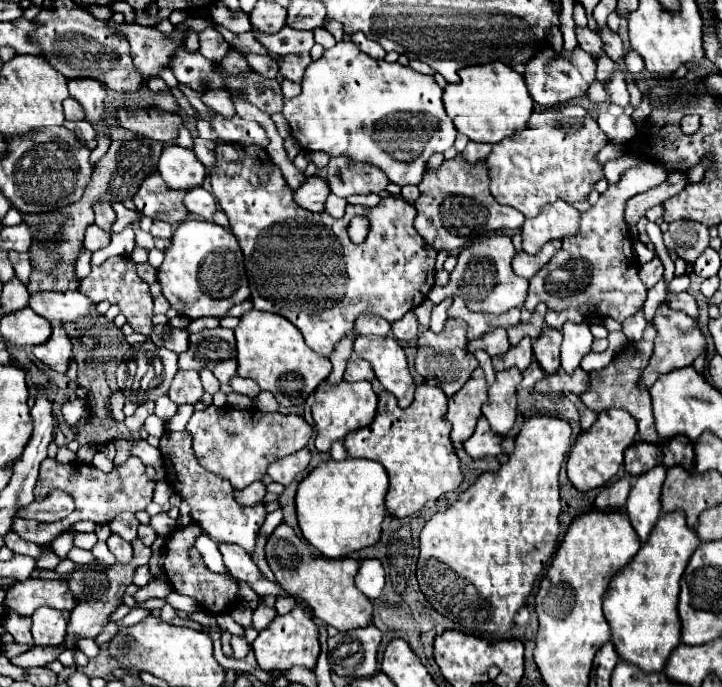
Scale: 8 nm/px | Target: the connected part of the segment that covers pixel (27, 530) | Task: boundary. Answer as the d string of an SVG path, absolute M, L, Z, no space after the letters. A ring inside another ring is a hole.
M47 457L40 465L34 497L44 499L52 489L64 489L66 493L70 493L74 497L74 501L76 501L74 513L56 523L36 523L36 521L26 521L26 519L16 517L14 531L22 539L32 541L36 545L48 545L48 543L52 543L52 539L56 535L60 535L64 529L72 527L78 521L94 521L98 525L104 525L104 523L110 523L122 511L130 511L130 513L144 511L144 507L152 501L154 481L150 481L146 477L146 467L142 465L142 461L138 457L130 457L122 467L114 467L110 473L104 473L88 463L74 461L74 463L62 464L56 459Z

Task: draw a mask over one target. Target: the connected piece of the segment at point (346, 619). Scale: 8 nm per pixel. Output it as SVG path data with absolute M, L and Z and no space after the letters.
M280 523L266 541L266 561L276 575L280 587L312 607L314 615L338 631L370 625L372 603L354 585L354 575L360 567L356 559L326 559L312 545L308 545L290 525Z

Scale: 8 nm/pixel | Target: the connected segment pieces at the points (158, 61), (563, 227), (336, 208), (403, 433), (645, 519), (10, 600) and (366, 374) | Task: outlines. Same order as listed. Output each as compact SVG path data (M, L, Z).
M112 19L104 21L106 27L112 27L116 33L120 33L132 49L132 57L136 61L136 67L140 69L142 81L150 77L158 77L160 69L168 65L172 59L172 49L176 45L184 43L184 33L182 31L172 31L172 33L160 33L156 29L140 27L134 23L116 23Z
M564 201L546 205L540 211L540 217L524 221L522 239L524 251L536 255L548 241L564 239L576 235L580 229L580 211Z
M334 193L328 195L328 199L326 199L326 211L332 217L342 217L344 215L344 207L346 207L346 199L340 199Z
M428 383L418 385L416 397L406 409L398 407L392 393L382 391L378 395L378 411L372 425L348 433L344 439L350 457L364 457L384 465L390 477L386 507L398 519L420 511L428 499L438 499L462 483L460 461L450 441L448 423L442 419L446 413L446 401L448 397L444 391Z
M658 465L656 469L650 469L648 473L644 473L644 477L638 477L628 495L626 513L642 543L646 543L654 523L658 521L662 513L660 511L660 489L662 489L664 477L666 477L666 469Z
M26 579L6 589L4 605L18 615L30 617L34 609L46 605L58 611L70 611L74 601L64 579Z
M352 353L352 357L348 359L348 365L346 365L346 371L344 371L344 381L346 383L358 383L358 381L370 381L372 387L376 389L376 393L382 391L382 385L376 381L376 375L374 375L374 369L368 361L360 361L360 357L356 357Z

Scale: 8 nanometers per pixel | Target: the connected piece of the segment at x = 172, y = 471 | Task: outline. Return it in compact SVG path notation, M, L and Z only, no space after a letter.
M164 431L160 437L160 451L164 455L166 479L174 487L176 493L182 495L190 505L192 519L210 535L216 543L238 543L248 553L252 553L256 543L256 533L266 517L266 509L262 503L256 505L240 505L234 499L234 487L228 479L218 477L216 473L206 471L192 449L192 435L188 431Z

